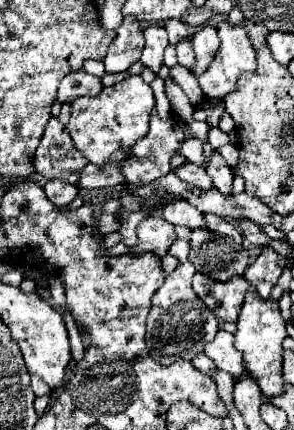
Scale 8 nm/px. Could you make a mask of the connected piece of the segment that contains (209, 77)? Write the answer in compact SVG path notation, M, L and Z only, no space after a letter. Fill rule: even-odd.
M220 21L216 29L220 37L220 49L198 83L206 97L222 99L226 93L230 93L230 89L234 89L244 71L256 69L256 53L250 45L244 25Z

